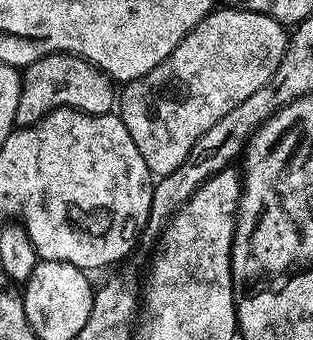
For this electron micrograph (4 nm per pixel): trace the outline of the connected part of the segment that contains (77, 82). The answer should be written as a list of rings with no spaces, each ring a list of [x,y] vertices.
[[[55,52],[35,60],[23,69],[18,94],[16,128],[25,128],[38,122],[46,114],[59,108],[73,108],[86,114],[107,116],[113,111],[118,92],[113,81],[101,70],[81,56],[69,56],[66,52]]]

